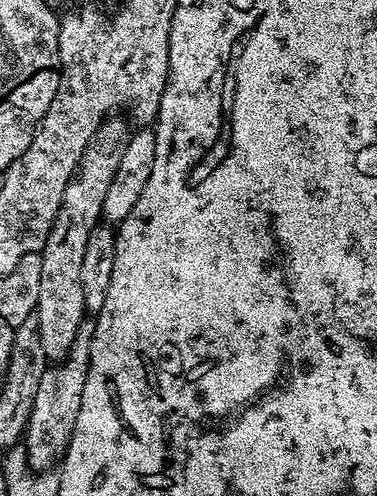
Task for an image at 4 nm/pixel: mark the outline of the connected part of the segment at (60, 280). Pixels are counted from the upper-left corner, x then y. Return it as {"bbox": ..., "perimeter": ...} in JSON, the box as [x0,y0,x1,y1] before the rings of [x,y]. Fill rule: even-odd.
{"bbox":[35,115,131,363],"perimeter":[[[121,115],[110,116],[93,136],[92,143],[81,156],[77,172],[67,183],[67,191],[63,191],[59,215],[55,215],[47,243],[40,251],[43,276],[39,283],[35,320],[39,327],[39,339],[43,339],[45,360],[49,363],[64,359],[67,351],[71,351],[71,343],[75,341],[79,327],[87,320],[87,310],[83,303],[83,254],[87,252],[87,239],[91,239],[91,231],[98,228],[102,220],[103,199],[107,199],[111,179],[115,179],[115,167],[119,167],[125,142],[131,136],[130,122],[126,121]]]}

